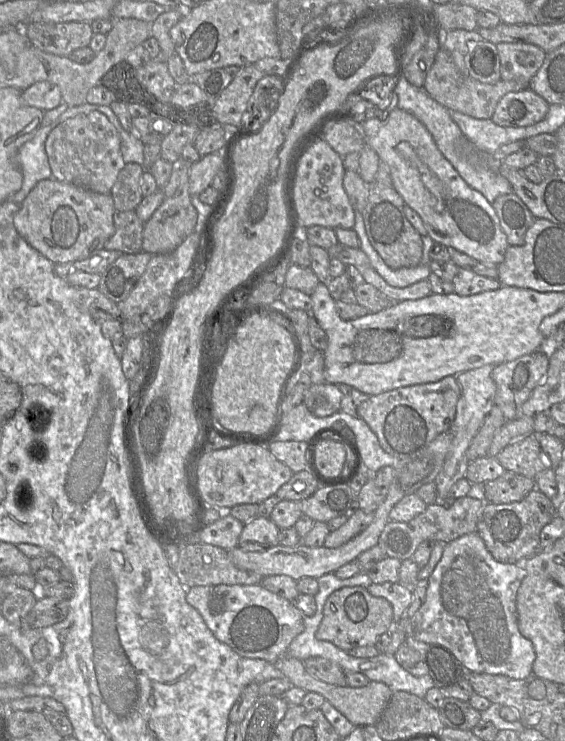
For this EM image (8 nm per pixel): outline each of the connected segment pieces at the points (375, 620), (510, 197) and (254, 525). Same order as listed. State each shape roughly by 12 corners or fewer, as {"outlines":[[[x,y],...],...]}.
{"outlines":[[[364,587],[328,597],[316,638],[348,652],[374,646],[393,607]],[[514,193],[492,203],[509,246],[521,246],[535,218]],[[270,519],[246,523],[238,547],[261,551],[279,545],[280,528]]]}

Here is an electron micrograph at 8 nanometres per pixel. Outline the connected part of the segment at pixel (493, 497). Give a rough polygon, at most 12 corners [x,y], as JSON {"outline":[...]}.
{"outline":[[508,471],[484,484],[491,504],[519,502],[533,479]]}

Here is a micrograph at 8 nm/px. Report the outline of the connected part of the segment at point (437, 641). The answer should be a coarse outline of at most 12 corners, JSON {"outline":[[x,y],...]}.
{"outline":[[475,532],[444,544],[414,637],[468,670],[524,679],[527,572]]}

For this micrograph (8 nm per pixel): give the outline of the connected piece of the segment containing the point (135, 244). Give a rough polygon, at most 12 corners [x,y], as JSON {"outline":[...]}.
{"outline":[[135,210],[114,211],[106,250],[142,251],[144,223]]}

